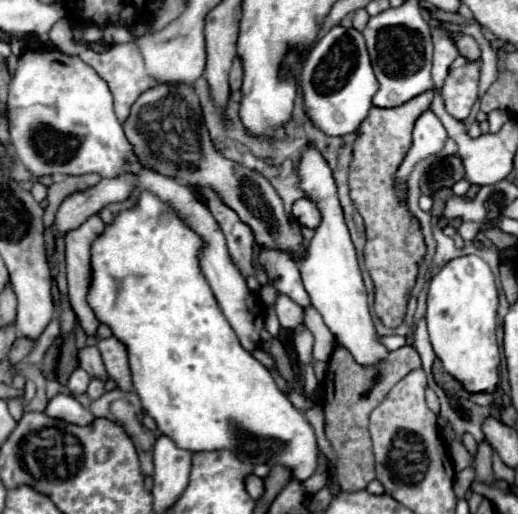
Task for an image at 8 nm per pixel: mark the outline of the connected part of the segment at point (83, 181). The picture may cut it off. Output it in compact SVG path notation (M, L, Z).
M89 173L89 175L79 175L79 177L65 177L61 181L55 181L49 187L49 195L47 195L47 209L45 209L45 227L49 227L53 223L53 217L61 205L61 201L65 197L69 197L73 191L77 189L85 189L85 187L93 187L101 177L97 173Z

